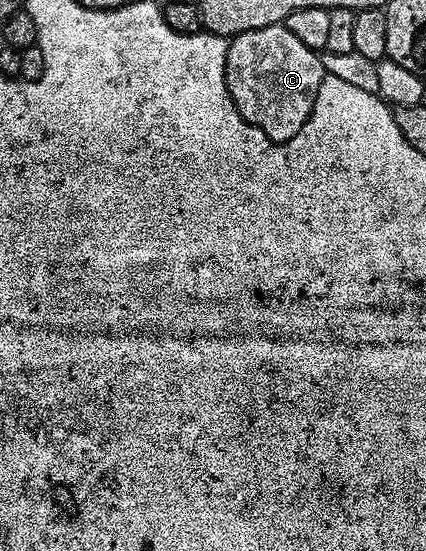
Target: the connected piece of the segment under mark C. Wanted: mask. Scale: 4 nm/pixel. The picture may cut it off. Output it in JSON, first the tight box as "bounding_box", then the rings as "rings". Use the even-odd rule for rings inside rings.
{"bounding_box":[226,24,328,143],"rings":[[[285,24],[269,26],[253,30],[247,34],[240,34],[230,42],[230,51],[226,61],[226,83],[228,92],[244,120],[250,125],[260,128],[268,140],[276,143],[290,142],[308,124],[312,112],[316,108],[316,96],[320,96],[320,88],[328,77],[328,70],[321,62],[319,51],[308,48],[292,32],[288,32]]]}

